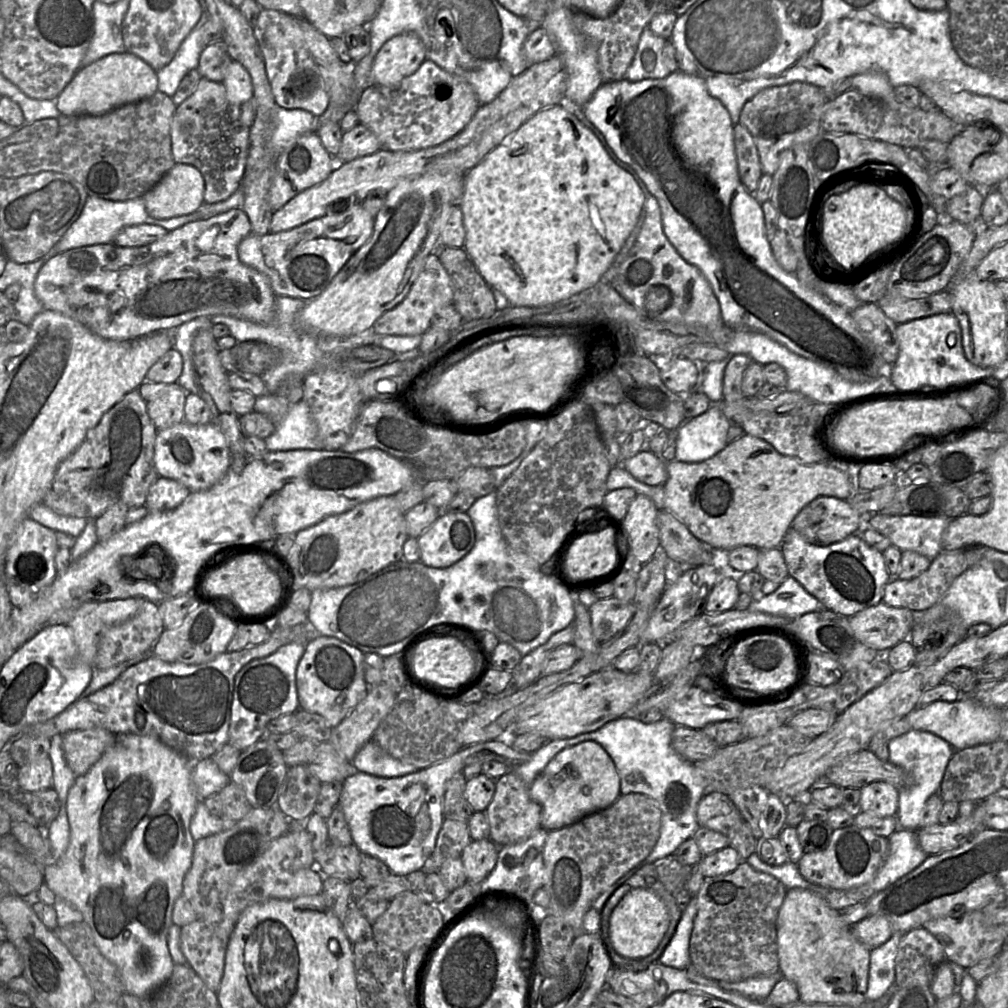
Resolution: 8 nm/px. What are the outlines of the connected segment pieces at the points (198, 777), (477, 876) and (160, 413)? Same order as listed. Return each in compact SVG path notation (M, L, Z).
M210 757L194 762L192 780L200 800L204 800L218 794L230 782L230 775L222 772Z
M491 839L472 840L462 851L461 860L470 882L483 882L496 865L498 845Z
M145 381L138 388L157 431L185 421L186 390L176 383Z

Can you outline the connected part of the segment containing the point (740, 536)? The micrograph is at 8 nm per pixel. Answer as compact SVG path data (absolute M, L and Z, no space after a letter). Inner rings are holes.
M745 433L735 441L728 443L722 451L706 461L700 463L686 463L674 460L672 462L666 462L666 468L668 479L663 485L665 491L664 509L680 519L698 540L720 553L728 552L739 546L753 546L759 550L780 547L786 533L791 528L794 518L810 502L822 496L849 499L857 490L855 487L856 468L847 465L831 465L828 462L805 463L794 457L782 455L767 441Z

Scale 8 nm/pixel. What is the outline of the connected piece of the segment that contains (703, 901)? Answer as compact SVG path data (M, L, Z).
M741 861L731 873L705 877L696 894L697 913L690 938L691 964L703 976L716 981L740 982L779 973L776 920L787 889L773 876Z

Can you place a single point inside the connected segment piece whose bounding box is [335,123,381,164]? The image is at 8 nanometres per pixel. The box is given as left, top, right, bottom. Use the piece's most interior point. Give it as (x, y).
(359, 141)

